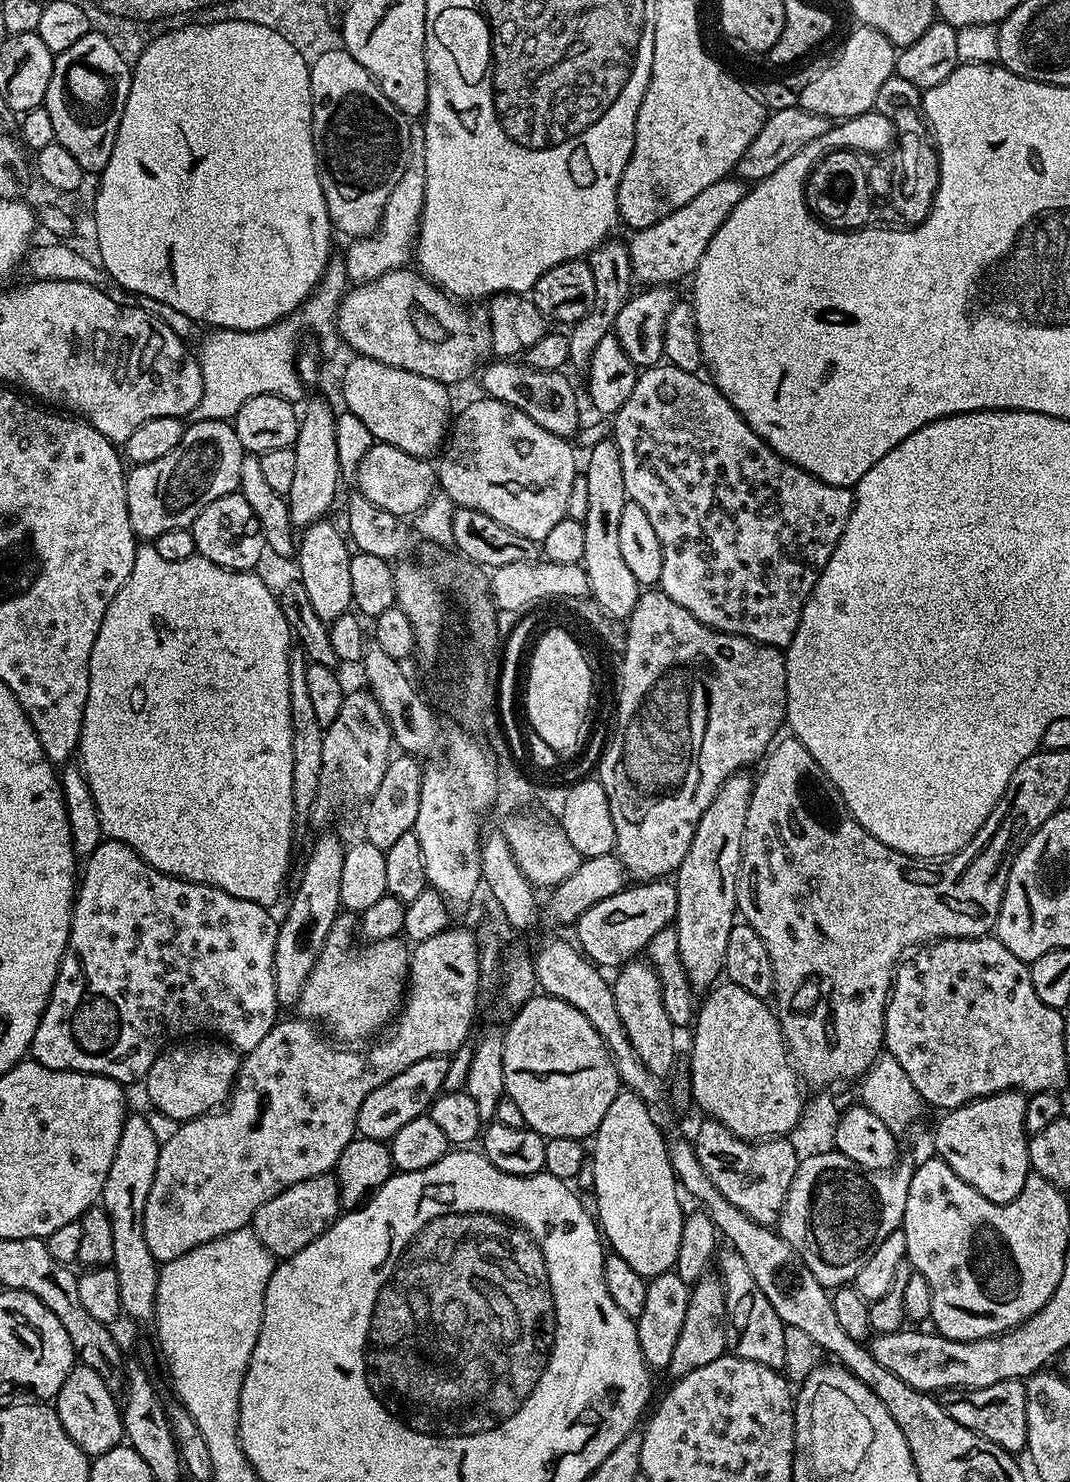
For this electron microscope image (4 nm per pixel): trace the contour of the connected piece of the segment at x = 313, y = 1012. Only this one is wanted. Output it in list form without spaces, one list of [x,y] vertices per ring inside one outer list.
[[[337,915],[322,954],[302,986],[298,1005],[303,1019],[323,1026],[340,1042],[364,1042],[383,1033],[399,1016],[408,986],[410,948],[403,939],[373,940],[365,948],[352,948],[352,932],[354,936],[353,917]]]

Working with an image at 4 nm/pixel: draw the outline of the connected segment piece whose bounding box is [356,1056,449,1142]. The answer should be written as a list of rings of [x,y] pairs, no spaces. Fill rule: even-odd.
[[[442,1056],[422,1058],[422,1062],[414,1062],[414,1066],[402,1070],[402,1074],[394,1074],[390,1082],[382,1082],[378,1090],[370,1090],[370,1094],[366,1094],[366,1102],[362,1102],[358,1110],[357,1133],[366,1138],[391,1141],[395,1132],[402,1130],[402,1126],[406,1126],[406,1122],[429,1111],[432,1101],[440,1095],[444,1087],[448,1065],[449,1061]]]

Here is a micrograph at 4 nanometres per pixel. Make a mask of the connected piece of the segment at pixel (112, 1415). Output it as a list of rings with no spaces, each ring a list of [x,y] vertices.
[[[77,1363],[70,1370],[62,1390],[58,1390],[54,1401],[62,1430],[74,1438],[76,1445],[90,1458],[105,1454],[112,1447],[118,1447],[124,1440],[124,1418],[117,1397],[108,1389],[104,1379],[92,1368]]]

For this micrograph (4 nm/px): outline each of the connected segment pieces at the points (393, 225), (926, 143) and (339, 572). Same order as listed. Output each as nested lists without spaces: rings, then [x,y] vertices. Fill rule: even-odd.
[[[416,122],[410,127],[410,150],[406,170],[394,185],[390,198],[386,198],[386,210],[379,226],[370,236],[353,239],[348,249],[342,252],[346,274],[353,285],[377,280],[382,274],[403,268],[413,257],[413,248],[420,231],[420,215],[426,198],[426,154],[424,153],[424,126]]]
[[[893,74],[890,78],[886,78],[886,82],[882,82],[882,86],[878,89],[875,107],[875,111],[883,114],[891,122],[895,143],[900,143],[900,153],[896,156],[896,172],[894,171],[894,184],[897,189],[900,187],[900,200],[898,196],[894,212],[897,212],[908,226],[920,224],[928,217],[940,185],[940,152],[933,137],[932,140],[928,137],[928,128],[924,125],[923,114],[920,113],[920,96],[922,96],[921,89],[916,88],[914,82],[906,82],[906,78]]]
[[[325,518],[303,529],[298,538],[294,557],[294,563],[300,567],[298,583],[306,586],[306,594],[314,605],[314,611],[318,613],[318,618],[326,622],[337,620],[342,613],[353,607],[350,590],[350,562],[354,552],[346,543],[345,533],[341,529],[339,532],[330,521],[331,519]]]

